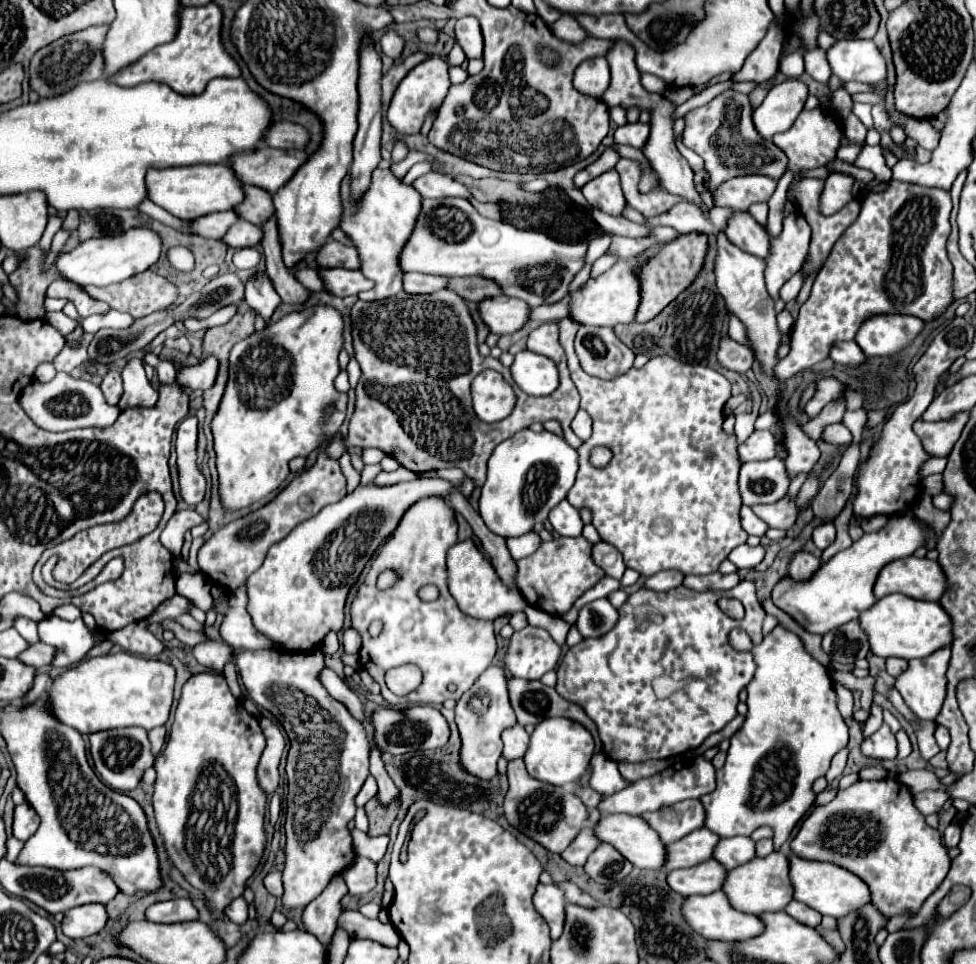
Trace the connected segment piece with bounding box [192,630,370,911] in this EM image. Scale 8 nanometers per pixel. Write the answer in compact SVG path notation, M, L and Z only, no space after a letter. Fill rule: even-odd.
M210 630L210 640L204 641L202 645L196 645L192 649L198 663L208 667L210 671L222 671L224 663L232 659L236 663L242 683L244 683L246 691L250 693L250 697L254 699L254 703L268 709L278 721L282 721L282 727L286 729L286 733L290 737L290 751L288 751L286 761L286 779L288 781L286 839L288 841L286 841L286 865L284 865L284 873L282 873L282 881L284 881L282 907L286 911L306 907L310 901L314 901L324 891L324 887L328 885L328 881L334 875L338 875L342 869L346 869L354 861L354 849L352 849L352 837L348 831L348 823L352 821L352 817L356 813L354 797L368 777L368 751L370 751L368 733L366 733L364 725L358 723L340 701L330 697L330 693L326 693L326 687L318 681L318 673L322 673L322 669L326 669L324 653L320 649L312 649L302 655L280 653L276 649L242 651L242 653L232 655L230 647L223 641L219 631L213 633ZM330 749L338 749L338 753L330 755ZM330 773L336 775L336 781L332 783L332 785L336 785L334 789L336 791L340 789L340 793L342 793L338 803L336 803L336 795L332 793L332 787L330 787Z

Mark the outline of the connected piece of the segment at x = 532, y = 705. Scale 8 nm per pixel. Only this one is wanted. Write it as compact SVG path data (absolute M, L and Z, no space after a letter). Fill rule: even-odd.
M512 677L508 691L518 723L538 725L546 717L566 717L578 721L591 733L595 742L594 755L603 751L595 723L586 717L586 713L578 705L562 699L554 687L546 687L540 681L526 681Z

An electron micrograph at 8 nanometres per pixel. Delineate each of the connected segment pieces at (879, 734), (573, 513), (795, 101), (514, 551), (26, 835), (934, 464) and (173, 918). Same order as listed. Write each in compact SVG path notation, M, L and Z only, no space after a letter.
M882 723L882 727L872 733L870 737L864 737L864 741L860 743L860 751L866 757L874 757L874 759L894 759L896 757L896 737L890 731L890 727L886 723Z
M564 499L562 503L558 503L552 511L550 511L550 523L554 527L554 531L558 531L564 537L578 537L582 535L584 523L580 519L580 511L568 503L568 499Z
M786 79L770 89L764 103L752 113L754 125L764 139L790 129L808 99L808 87L800 79Z
M536 531L526 533L524 537L506 539L508 551L510 551L510 555L512 555L516 561L520 561L520 559L524 559L524 557L532 555L534 551L538 551L538 545L540 545L540 543L542 543L542 539L540 539L540 535L538 535Z
M28 803L16 805L14 809L14 837L16 839L20 841L30 839L36 833L38 825L40 825L40 817Z
M946 457L930 458L922 465L919 471L921 479L924 479L932 474L942 473L946 468L946 465L947 465Z
M172 899L164 903L154 903L146 911L146 919L154 923L178 923L198 919L198 911L192 899Z

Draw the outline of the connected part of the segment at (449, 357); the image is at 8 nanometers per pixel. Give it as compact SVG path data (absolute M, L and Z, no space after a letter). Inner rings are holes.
M450 289L430 295L408 295L400 291L382 301L356 301L352 307L352 337L354 357L362 367L362 377L356 387L356 411L350 419L346 443L342 445L378 447L414 473L460 467L474 479L476 487L482 487L486 481L486 461L494 447L536 421L546 423L554 419L562 425L568 445L576 449L582 443L570 429L580 395L570 379L566 355L558 343L556 323L544 323L532 331L528 335L528 349L558 365L558 389L546 397L530 397L516 383L508 381L518 401L514 411L496 423L480 421L472 409L472 379L484 369L492 369L492 359L480 355L476 323L466 299L458 293ZM452 371L466 373L450 375Z

